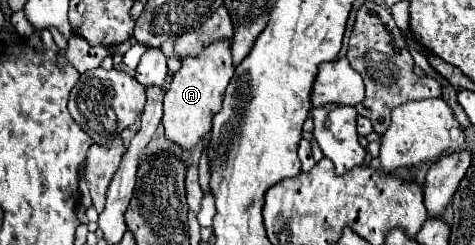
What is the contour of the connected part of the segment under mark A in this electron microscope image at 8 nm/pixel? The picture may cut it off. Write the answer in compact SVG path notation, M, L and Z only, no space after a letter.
M214 41L204 47L196 57L184 57L182 67L174 73L172 83L164 95L164 117L162 125L166 129L166 137L184 149L192 149L200 139L210 133L210 121L214 113L222 107L222 97L230 77L234 73L230 41Z

